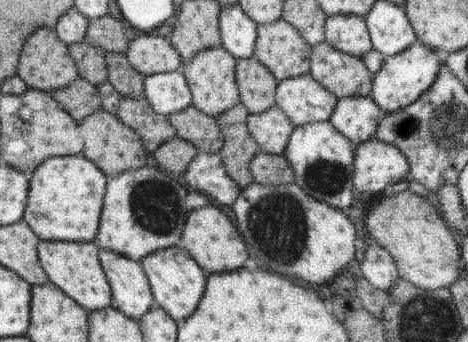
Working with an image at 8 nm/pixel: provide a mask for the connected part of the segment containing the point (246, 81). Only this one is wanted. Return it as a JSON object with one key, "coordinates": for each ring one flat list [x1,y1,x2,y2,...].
{"coordinates":[[258,58,238,59,237,82,241,102,251,114,260,114,275,104,278,82]]}

